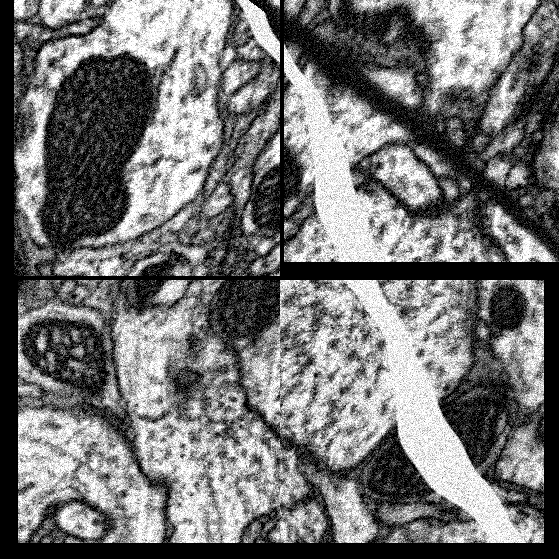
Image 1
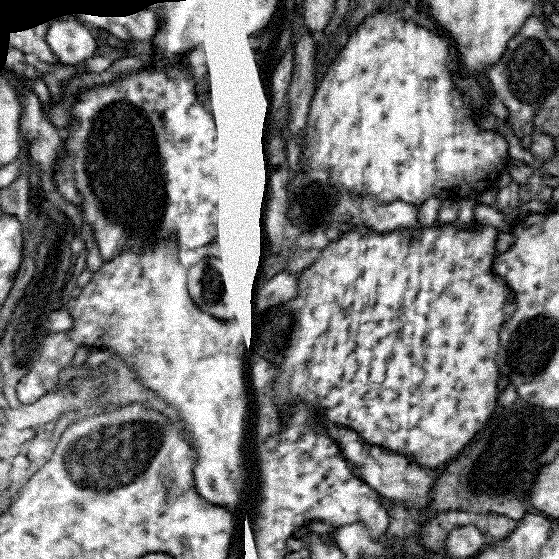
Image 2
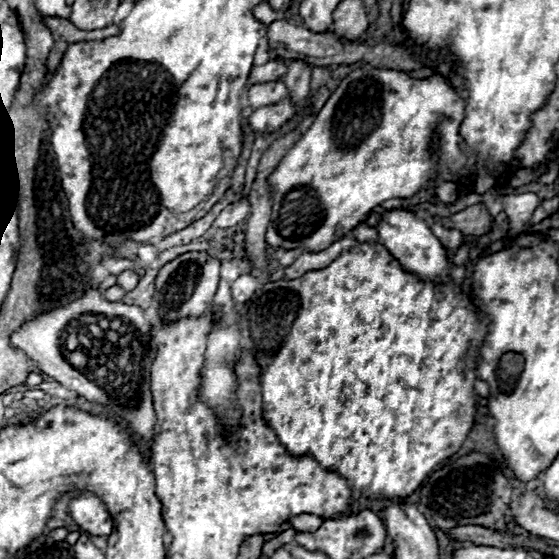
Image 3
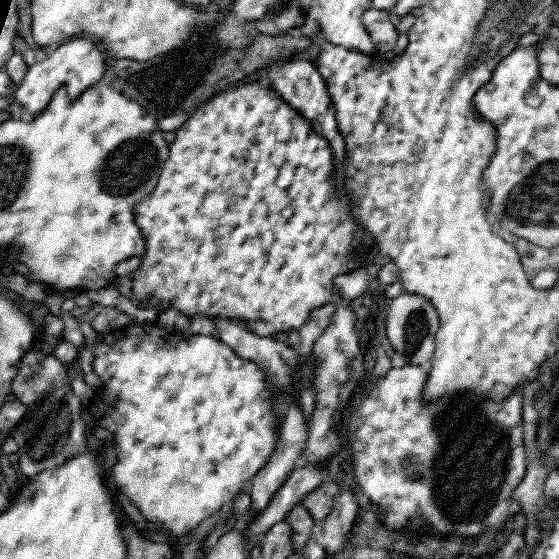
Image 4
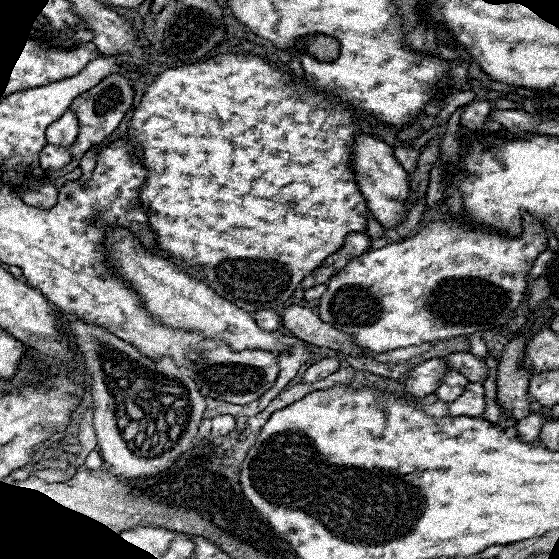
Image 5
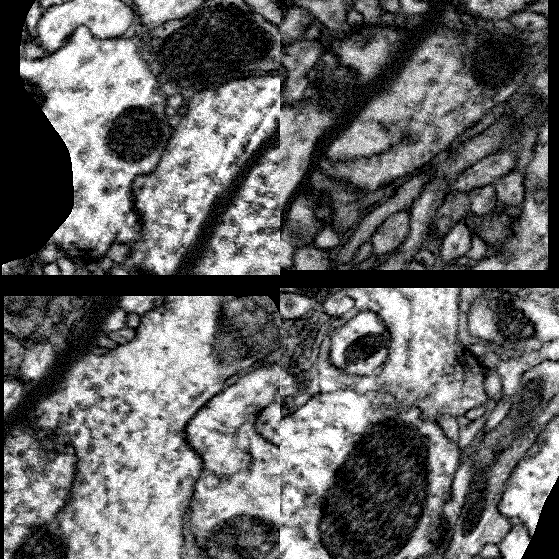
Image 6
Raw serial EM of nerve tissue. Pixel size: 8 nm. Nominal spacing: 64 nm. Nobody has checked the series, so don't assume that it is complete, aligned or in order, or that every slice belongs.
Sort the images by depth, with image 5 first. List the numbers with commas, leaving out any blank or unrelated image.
5, 3, 1, 6, 2, 4

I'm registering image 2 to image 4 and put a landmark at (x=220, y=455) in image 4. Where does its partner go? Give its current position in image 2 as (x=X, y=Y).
(x=358, y=91)

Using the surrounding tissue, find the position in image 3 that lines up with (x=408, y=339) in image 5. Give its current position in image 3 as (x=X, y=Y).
(x=292, y=157)

